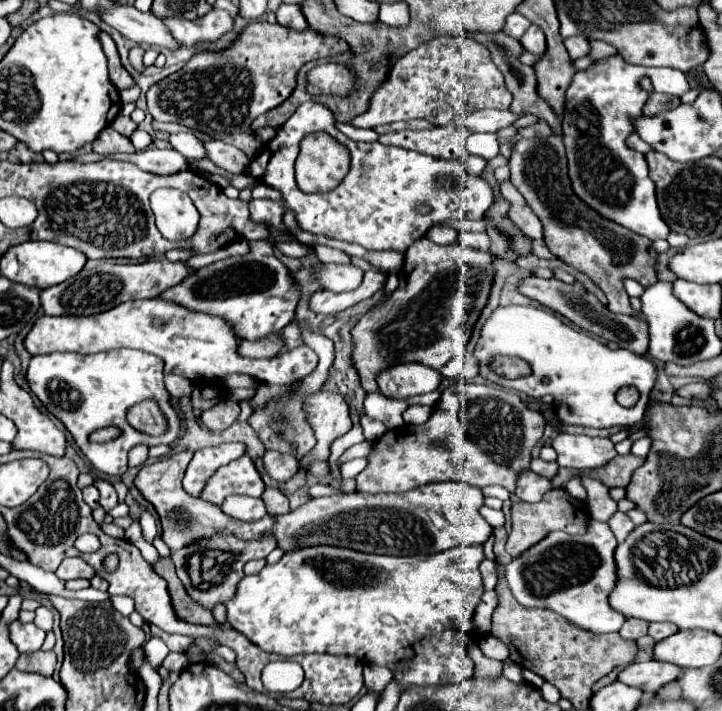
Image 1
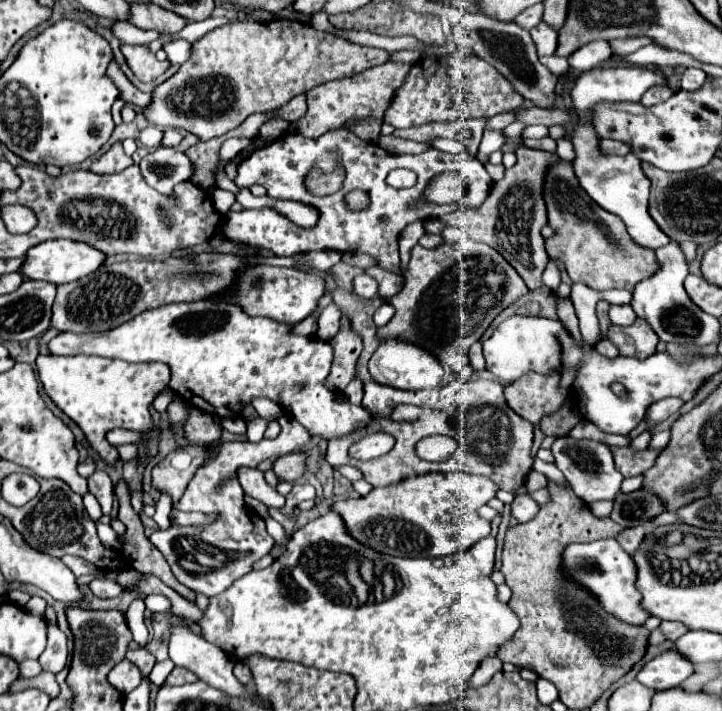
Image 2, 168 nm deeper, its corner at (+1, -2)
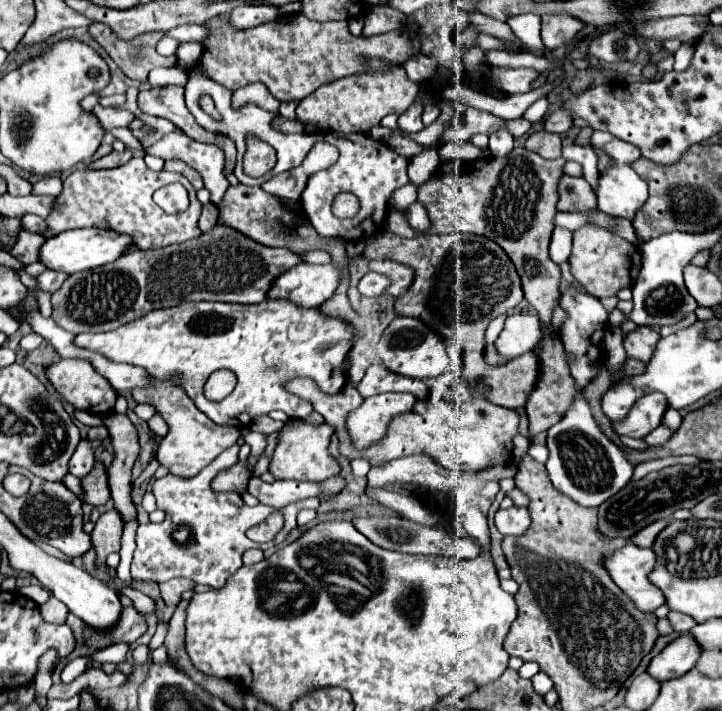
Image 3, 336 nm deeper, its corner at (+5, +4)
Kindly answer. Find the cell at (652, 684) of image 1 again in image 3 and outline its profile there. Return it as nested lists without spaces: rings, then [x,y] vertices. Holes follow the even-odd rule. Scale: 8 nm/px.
[[[688,633],[674,639],[672,643],[668,643],[664,647],[662,653],[658,653],[652,659],[648,673],[658,681],[674,679],[674,677],[688,673],[696,665],[698,657],[702,653],[702,649],[698,649],[698,647],[700,645],[696,643],[696,639],[692,639],[692,635],[688,635]]]

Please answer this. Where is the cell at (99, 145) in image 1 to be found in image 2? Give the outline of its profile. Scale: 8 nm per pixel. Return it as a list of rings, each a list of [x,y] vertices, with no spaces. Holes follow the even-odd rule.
[[[116,141],[100,159],[90,165],[92,173],[118,173],[132,165],[132,157],[128,157],[122,149],[122,143]]]

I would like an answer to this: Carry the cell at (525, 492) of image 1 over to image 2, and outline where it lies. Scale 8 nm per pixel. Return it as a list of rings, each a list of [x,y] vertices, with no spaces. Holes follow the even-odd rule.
[[[528,493],[516,495],[516,499],[512,503],[512,515],[518,519],[518,523],[530,521],[538,513],[538,509],[540,509],[540,505]]]

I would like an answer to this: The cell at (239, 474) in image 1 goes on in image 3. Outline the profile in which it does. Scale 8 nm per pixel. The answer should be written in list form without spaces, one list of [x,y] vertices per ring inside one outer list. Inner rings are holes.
[[[252,477],[248,483],[248,491],[262,503],[270,505],[274,509],[286,507],[286,503],[296,503],[308,497],[320,499],[322,495],[330,497],[340,493],[346,487],[346,481],[342,477],[330,477],[322,483],[310,483],[310,481],[274,481],[264,483],[258,477]]]

